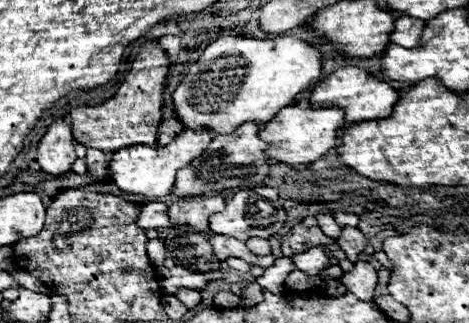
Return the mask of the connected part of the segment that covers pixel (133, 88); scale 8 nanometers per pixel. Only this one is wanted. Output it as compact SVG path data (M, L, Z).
M147 41L139 57L133 61L133 69L127 73L117 95L105 101L101 107L75 107L71 117L73 139L85 147L101 151L117 151L129 145L157 147L157 127L161 121L161 93L163 81L169 73L169 59L157 41Z

